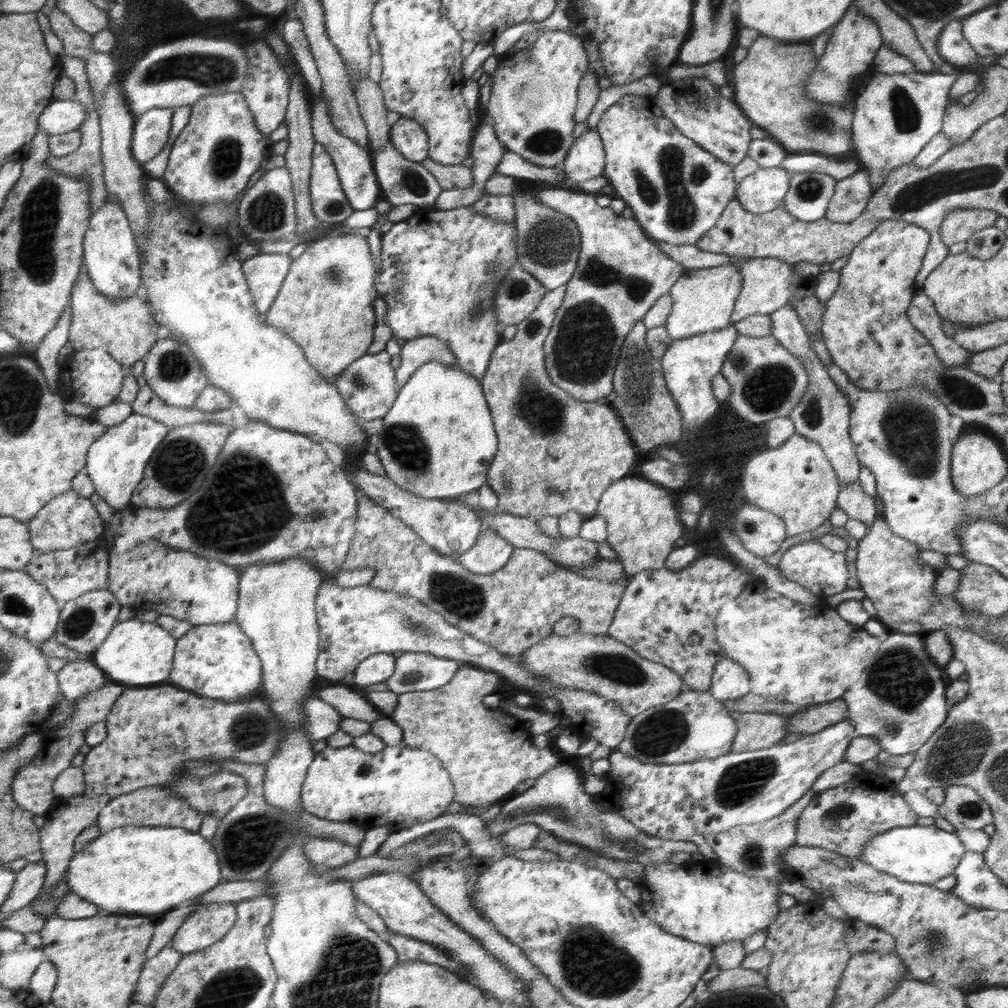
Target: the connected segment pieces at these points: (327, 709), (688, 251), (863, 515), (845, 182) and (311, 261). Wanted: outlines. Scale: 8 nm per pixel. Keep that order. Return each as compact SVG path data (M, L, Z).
M310 697L304 702L304 711L308 714L308 735L313 743L318 740L326 740L343 728L346 720L344 715L336 711L332 704L324 702L323 699Z
M654 241L663 254L678 262L685 270L706 269L733 265L736 256L730 257L726 254L702 251L695 245L672 246L661 241Z
M859 479L840 485L836 505L839 510L846 512L850 519L858 519L868 526L876 520L876 504L874 500L864 493Z
M863 169L837 180L825 217L830 222L850 223L864 212L873 193L869 174Z
M337 234L326 235L308 244L304 253L290 265L290 272L283 281L275 303L265 313L265 321L270 326L287 331L301 347L307 362L328 382L334 383L352 362L358 361L374 338L376 319L372 304L375 293L375 270L372 252L364 236Z

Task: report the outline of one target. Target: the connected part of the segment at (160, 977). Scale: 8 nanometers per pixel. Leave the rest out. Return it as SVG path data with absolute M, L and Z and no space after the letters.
M168 944L162 952L146 960L131 1000L144 1004L144 1006L153 1006L156 995L163 989L167 978L174 972L182 958L183 954Z

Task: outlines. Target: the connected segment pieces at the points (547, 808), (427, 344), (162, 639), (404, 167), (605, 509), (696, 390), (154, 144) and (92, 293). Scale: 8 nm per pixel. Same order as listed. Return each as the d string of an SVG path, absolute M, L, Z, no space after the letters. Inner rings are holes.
M561 761L559 766L541 775L532 788L522 794L513 795L501 804L500 813L485 822L485 830L492 838L502 836L508 830L524 823L537 824L541 829L554 834L560 841L574 843L591 853L618 861L638 862L642 866L655 862L672 861L676 853L694 854L698 857L698 847L689 841L666 841L636 828L629 820L615 812L607 812L593 802L593 795L584 791L583 774L576 768Z
M433 336L408 339L402 342L402 347L401 364L395 373L398 389L401 389L405 382L428 362L440 362L446 366L457 365L455 355L448 348L448 345Z
M136 616L125 621L119 621L111 630L107 640L92 654L92 662L104 671L105 676L112 682L132 686L155 686L167 683L173 665L173 656L177 639L164 627L158 626L154 621L142 622Z
M389 134L387 145L372 156L373 169L379 182L381 192L386 196L386 202L396 207L400 204L414 204L417 208L434 207L438 195L443 191L436 177L421 163L400 154L391 142Z
M636 475L626 476L613 482L601 494L596 512L606 519L608 545L616 551L625 574L629 576L649 568L659 569L665 566L667 556L674 550L674 542L686 532L684 524L679 519L679 513L677 504L674 504L674 498L666 487Z
M731 323L720 330L673 340L660 359L667 389L679 406L683 432L688 436L696 436L719 411L719 400L716 400L711 389L712 379L721 373L727 352L738 335L739 332Z
M159 107L147 110L142 118L135 117L131 151L142 167L166 146L170 124L172 124L173 109Z
M82 270L79 280L75 282L70 302L68 341L72 343L74 352L102 347L129 369L134 363L144 360L158 340L159 321L151 314L151 304L147 299L136 294L122 299L112 299L96 288L92 279L88 278L86 270Z

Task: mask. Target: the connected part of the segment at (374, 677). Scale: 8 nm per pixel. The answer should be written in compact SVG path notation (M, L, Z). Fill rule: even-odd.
M378 653L368 657L352 674L353 686L370 686L387 681L395 672L396 658L392 653Z

